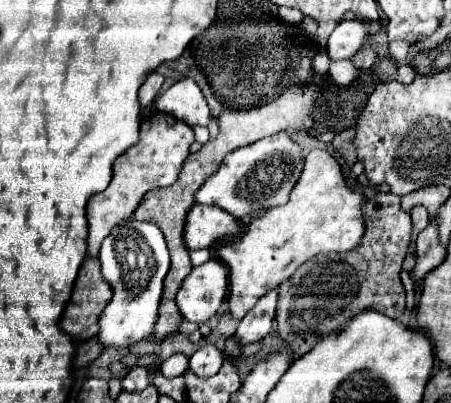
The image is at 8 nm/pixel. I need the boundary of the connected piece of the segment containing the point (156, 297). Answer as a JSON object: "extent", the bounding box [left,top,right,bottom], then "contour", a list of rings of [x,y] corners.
{"extent":[97,219,169,349],"contour":[[[137,219],[123,221],[115,229],[111,229],[111,233],[105,237],[105,241],[101,245],[99,261],[101,261],[103,279],[113,289],[113,297],[111,297],[111,301],[107,303],[105,311],[99,317],[97,341],[103,349],[129,349],[131,345],[147,339],[155,331],[155,323],[159,319],[161,287],[163,287],[163,279],[169,271],[169,249],[165,245],[165,237],[153,223],[137,221]]]}

